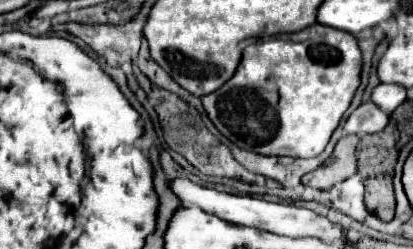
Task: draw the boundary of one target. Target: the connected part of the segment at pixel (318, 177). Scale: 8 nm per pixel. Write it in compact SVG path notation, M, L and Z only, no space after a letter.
M358 136L342 138L334 148L332 158L324 166L316 168L314 172L304 174L302 184L318 188L318 190L328 190L336 182L342 182L354 176L356 174L356 154L354 152L356 152L358 140L360 140Z

